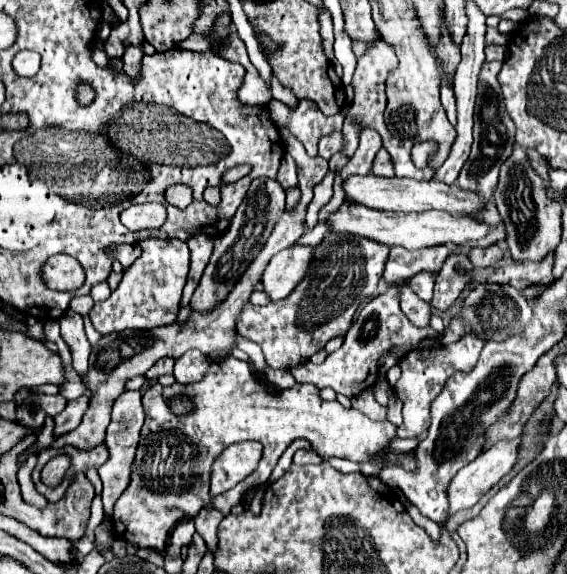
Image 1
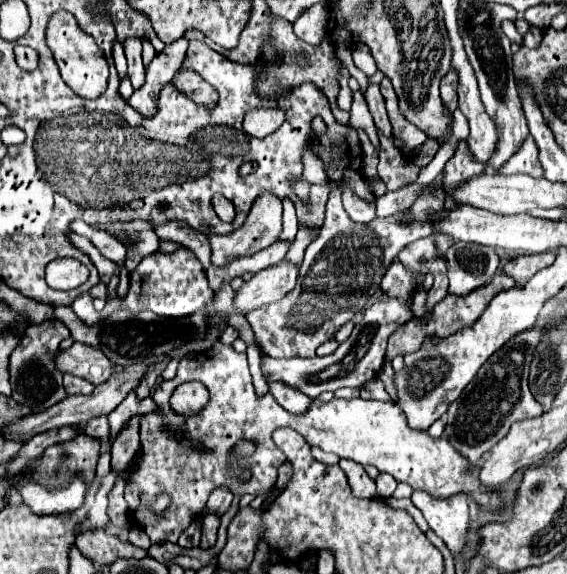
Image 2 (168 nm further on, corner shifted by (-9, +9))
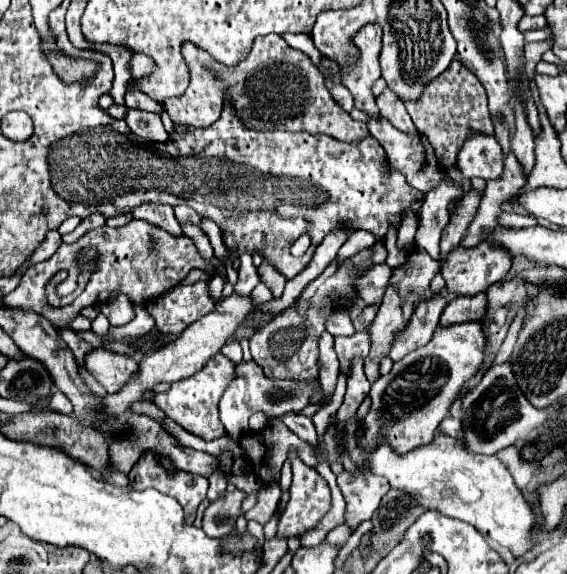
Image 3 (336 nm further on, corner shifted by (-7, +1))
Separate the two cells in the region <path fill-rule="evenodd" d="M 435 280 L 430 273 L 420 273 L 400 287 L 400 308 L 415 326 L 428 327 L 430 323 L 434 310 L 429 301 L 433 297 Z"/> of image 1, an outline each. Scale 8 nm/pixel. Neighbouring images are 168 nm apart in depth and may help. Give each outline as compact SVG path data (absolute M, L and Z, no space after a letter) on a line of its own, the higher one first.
M420 273L411 278L407 285L410 286L411 291L415 292L419 298L429 302L433 297L435 280L436 277L430 273Z
M407 284L400 287L399 305L412 324L428 327L430 316L434 310L428 301L419 298Z

